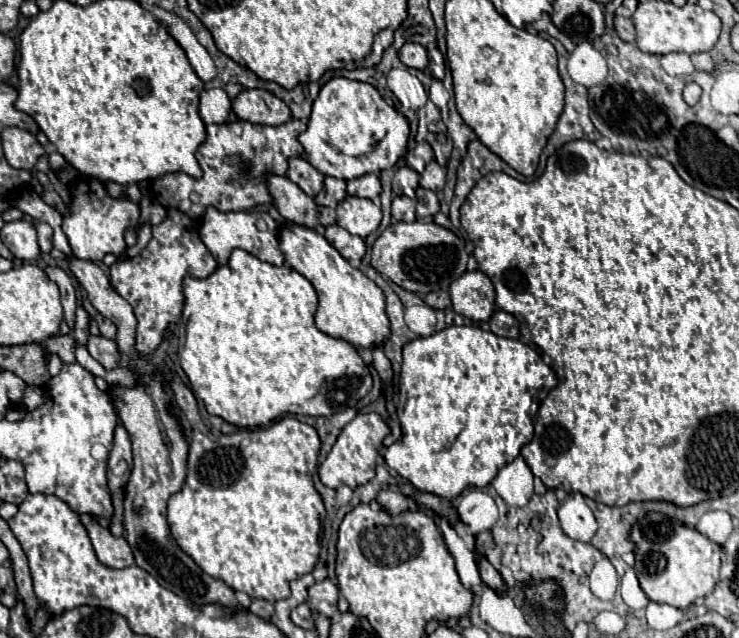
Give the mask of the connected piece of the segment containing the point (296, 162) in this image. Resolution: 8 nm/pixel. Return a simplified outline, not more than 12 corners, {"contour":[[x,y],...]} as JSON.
{"contour":[[303,157],[289,159],[287,177],[315,197],[325,175]]}

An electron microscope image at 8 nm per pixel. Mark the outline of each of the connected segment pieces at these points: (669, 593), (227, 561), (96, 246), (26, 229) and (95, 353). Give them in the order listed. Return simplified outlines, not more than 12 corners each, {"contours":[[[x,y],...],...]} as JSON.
{"contours":[[[665,515],[633,525],[633,569],[685,609],[719,581],[721,547]],[[193,393],[173,539],[251,599],[313,571],[317,431],[217,435]],[[77,177],[63,231],[77,259],[121,255],[139,207]],[[5,223],[1,241],[21,261],[41,253],[33,223]],[[91,335],[87,351],[105,369],[115,369],[119,355],[111,339]]]}

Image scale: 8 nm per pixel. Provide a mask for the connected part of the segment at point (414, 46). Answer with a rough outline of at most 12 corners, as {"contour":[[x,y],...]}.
{"contour":[[405,43],[399,51],[403,65],[427,69],[427,51],[419,43]]}

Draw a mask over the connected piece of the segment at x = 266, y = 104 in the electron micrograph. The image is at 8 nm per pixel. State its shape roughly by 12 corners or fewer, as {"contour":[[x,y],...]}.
{"contour":[[245,89],[233,99],[241,121],[281,125],[289,107],[273,93]]}

